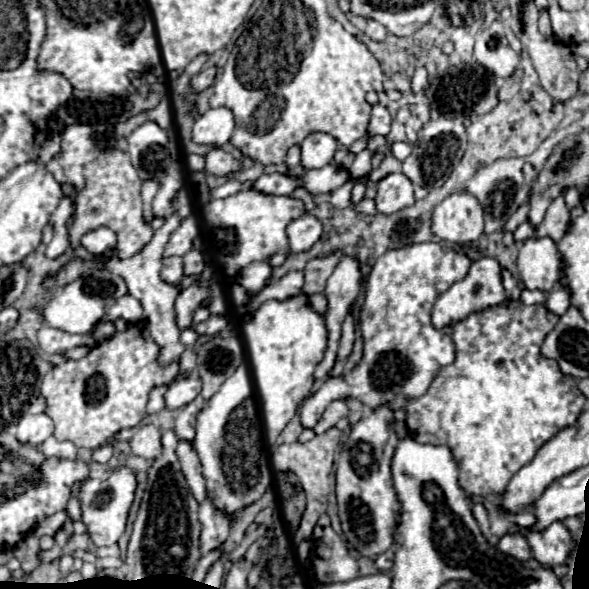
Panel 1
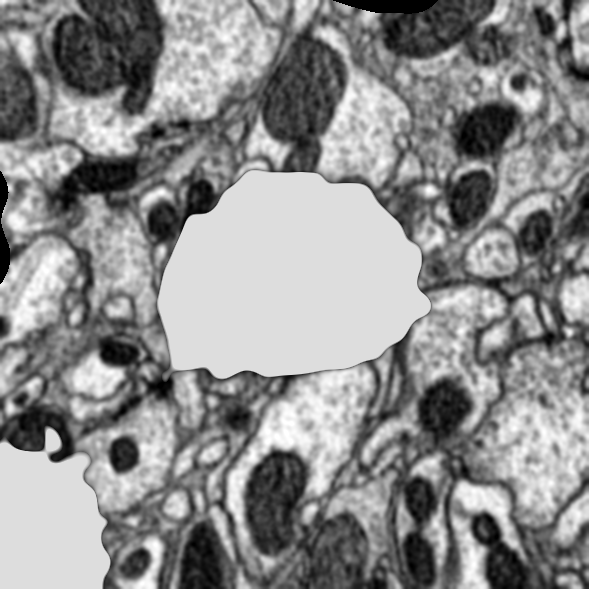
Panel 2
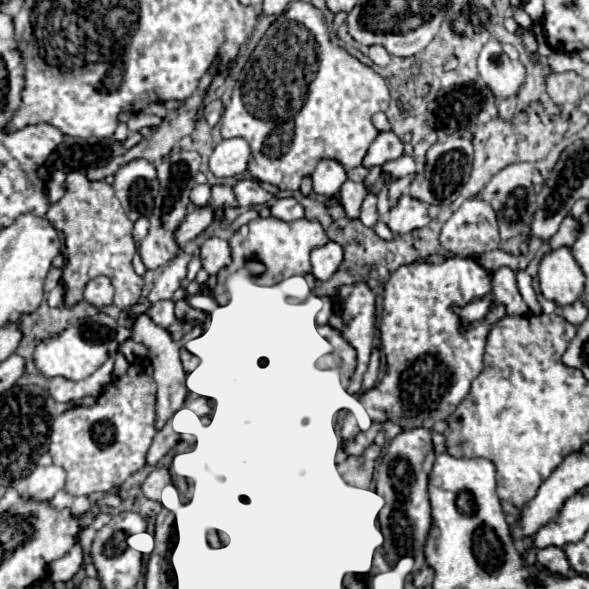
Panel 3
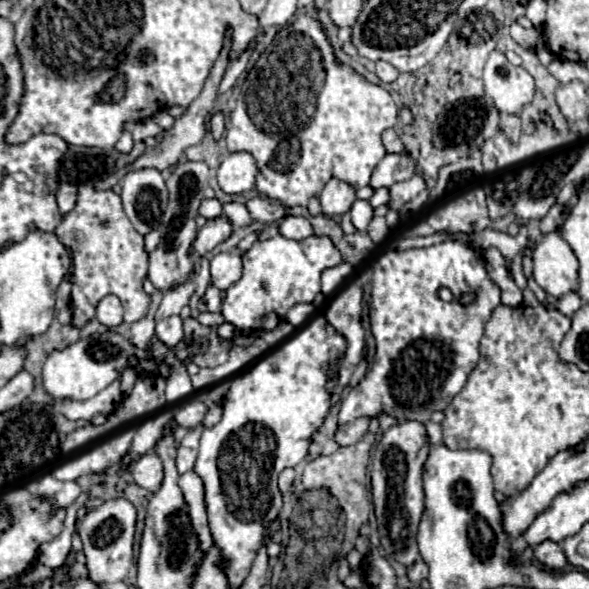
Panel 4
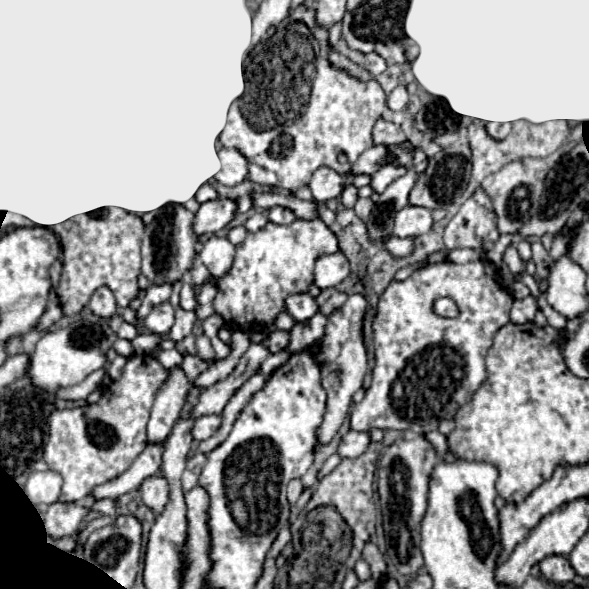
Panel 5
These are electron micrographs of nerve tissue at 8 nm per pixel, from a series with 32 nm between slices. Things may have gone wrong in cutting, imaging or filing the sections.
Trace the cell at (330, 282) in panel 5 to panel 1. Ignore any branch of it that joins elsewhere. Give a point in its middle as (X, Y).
(305, 232)

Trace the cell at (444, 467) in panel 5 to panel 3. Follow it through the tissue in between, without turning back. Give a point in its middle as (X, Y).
(470, 547)

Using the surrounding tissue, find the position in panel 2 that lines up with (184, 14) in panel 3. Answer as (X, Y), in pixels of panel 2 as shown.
(208, 36)

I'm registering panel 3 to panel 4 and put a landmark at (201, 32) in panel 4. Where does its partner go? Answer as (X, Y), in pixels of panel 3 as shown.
(198, 27)

